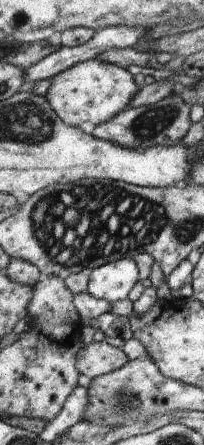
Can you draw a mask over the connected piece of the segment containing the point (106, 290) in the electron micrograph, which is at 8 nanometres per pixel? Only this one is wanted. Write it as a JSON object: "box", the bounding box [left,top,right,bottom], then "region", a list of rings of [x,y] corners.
{"box":[89,258,141,305],"region":[[[133,258],[118,260],[91,273],[89,292],[95,298],[108,300],[115,305],[127,300],[141,281],[139,265]]]}

